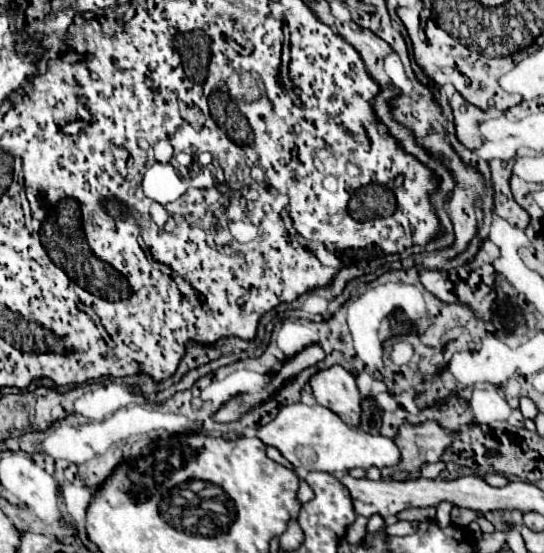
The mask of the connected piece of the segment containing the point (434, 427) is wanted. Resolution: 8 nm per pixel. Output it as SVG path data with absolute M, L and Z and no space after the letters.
M426 422L418 426L402 426L398 436L394 438L396 446L402 452L402 460L398 466L382 468L382 480L392 480L396 472L408 472L408 478L420 478L420 468L424 464L438 462L444 454L446 446L452 442L456 432L438 426L436 422Z

